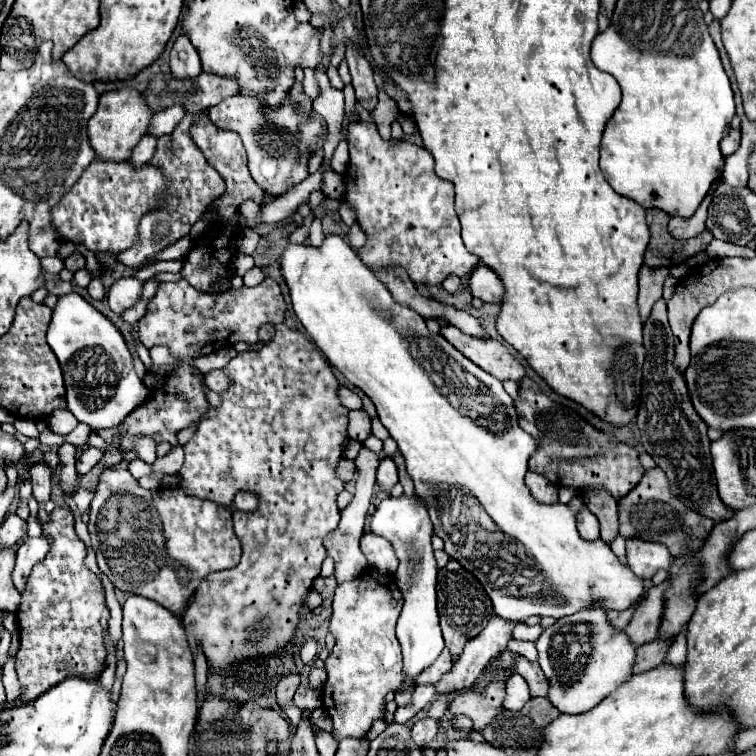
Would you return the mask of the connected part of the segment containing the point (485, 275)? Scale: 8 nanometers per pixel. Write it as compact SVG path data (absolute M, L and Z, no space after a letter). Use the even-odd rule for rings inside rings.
M483 264L469 274L467 288L471 296L481 298L483 302L489 302L489 304L501 304L505 296L505 288L499 276L491 268L485 268Z

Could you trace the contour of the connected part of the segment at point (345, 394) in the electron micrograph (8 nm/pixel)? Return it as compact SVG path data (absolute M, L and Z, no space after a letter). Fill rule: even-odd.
M345 386L339 388L339 398L341 398L343 406L349 408L349 410L358 410L363 406L363 404L361 404L361 398L359 398L355 392L351 392L349 388L345 388Z

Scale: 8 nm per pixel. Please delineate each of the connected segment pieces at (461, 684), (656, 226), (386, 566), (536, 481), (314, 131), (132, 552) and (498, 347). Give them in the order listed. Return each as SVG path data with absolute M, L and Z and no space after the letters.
M491 616L489 624L479 632L479 636L471 638L459 660L455 660L449 674L445 674L437 684L437 692L449 692L449 690L467 690L473 686L475 678L481 674L481 670L487 666L487 662L497 656L513 638L511 632L519 622L503 620L499 616Z
M659 208L647 210L647 222L651 230L651 242L645 252L647 268L673 268L677 264L683 264L693 254L703 252L707 244L713 240L713 234L709 230L703 230L699 236L687 240L673 238L667 230L669 214Z
M367 532L361 538L361 550L363 550L369 566L375 566L377 572L381 572L381 574L395 574L397 572L399 560L395 560L393 546L385 538Z
M527 472L525 484L531 490L531 494L535 496L535 500L539 500L541 504L555 504L557 502L557 486L551 484L547 478L543 478L541 474Z
M237 94L223 100L223 104L209 108L209 118L217 128L231 130L241 136L249 158L251 178L265 190L267 196L273 198L285 194L289 188L301 184L309 176L309 158L325 136L323 124L301 104L291 102L289 96L285 98L283 106L267 108L267 104L259 102L259 96Z
M109 468L103 472L95 498L91 502L89 534L91 546L97 554L99 570L109 576L115 588L155 600L157 604L169 608L175 616L183 614L187 600L209 572L233 568L241 558L241 546L233 532L229 508L213 504L211 500L185 496L181 488L145 490L137 484L127 468Z
M443 326L441 334L447 342L451 342L465 358L469 358L473 364L495 376L497 380L513 380L519 382L525 378L523 364L497 340L477 340L469 338L463 332L459 332L455 326Z

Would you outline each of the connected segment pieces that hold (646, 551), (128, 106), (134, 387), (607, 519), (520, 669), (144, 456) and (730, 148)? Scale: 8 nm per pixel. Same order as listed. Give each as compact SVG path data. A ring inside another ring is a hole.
M639 538L627 540L627 560L633 574L649 582L657 570L669 570L673 556L663 544L641 542Z
M133 86L111 90L101 94L99 108L89 120L89 142L95 154L103 160L127 160L131 156L131 148L145 136L153 118L153 110L149 108L145 94Z
M77 292L61 296L53 308L47 344L63 370L67 408L79 422L89 424L93 430L111 428L121 424L145 400L147 388L133 368L133 356L121 330Z
M593 492L587 496L587 506L589 510L597 516L601 524L601 538L605 544L611 544L615 536L619 534L619 512L617 512L617 502L607 494L597 494Z
M519 658L515 664L517 664L517 674L521 674L527 680L527 684L531 688L531 696L547 696L549 684L547 684L547 678L543 676L539 664L531 664L525 658Z
M141 438L139 440L141 444L139 444L139 448L137 448L137 454L139 454L139 458L141 460L145 460L147 464L153 464L155 462L155 450L157 450L157 444L155 444L155 440L151 440L151 438Z
M731 130L723 140L721 140L721 154L729 156L739 148L739 140L741 140L741 132L739 130Z

